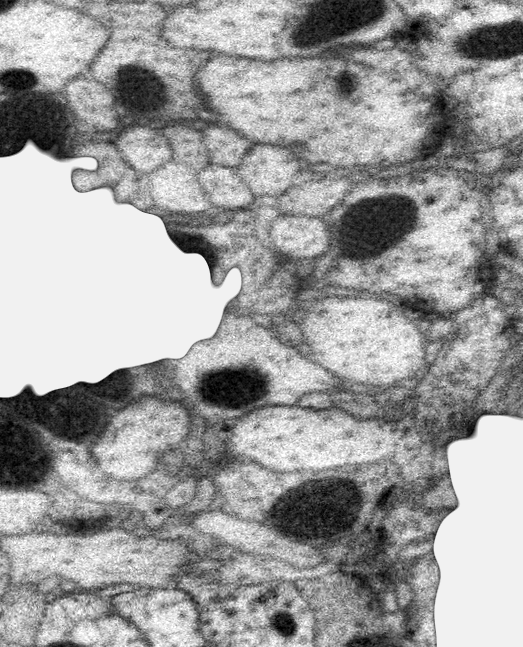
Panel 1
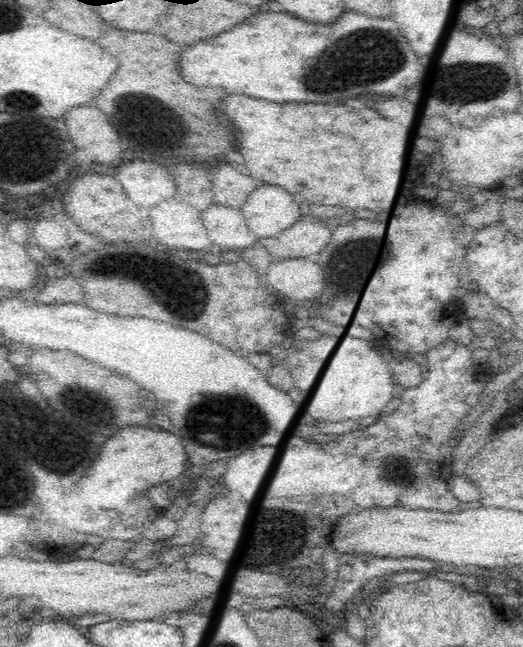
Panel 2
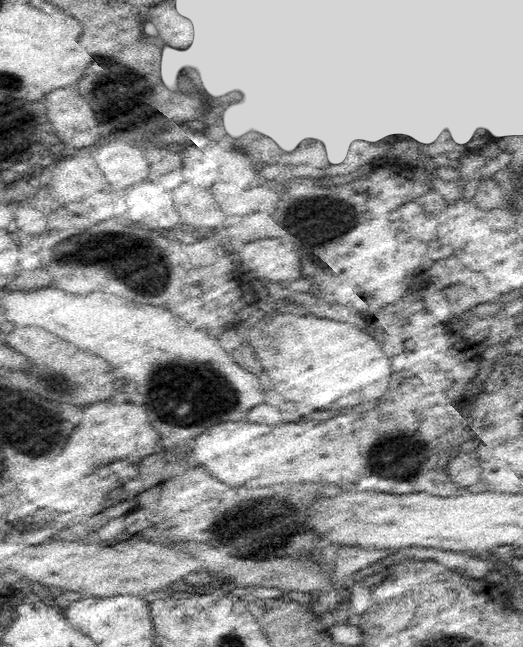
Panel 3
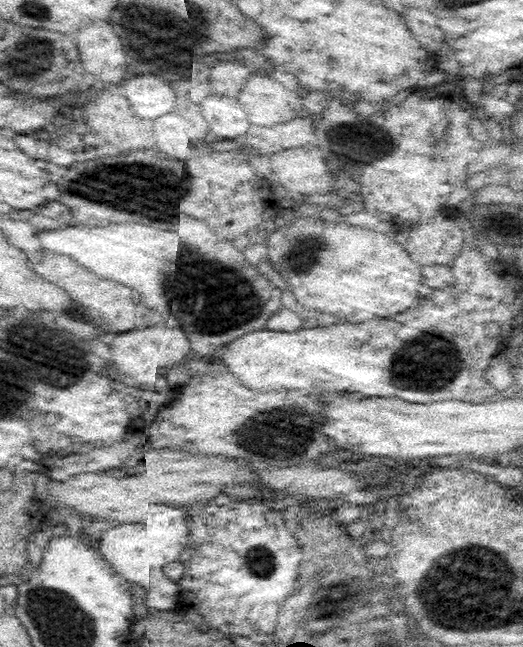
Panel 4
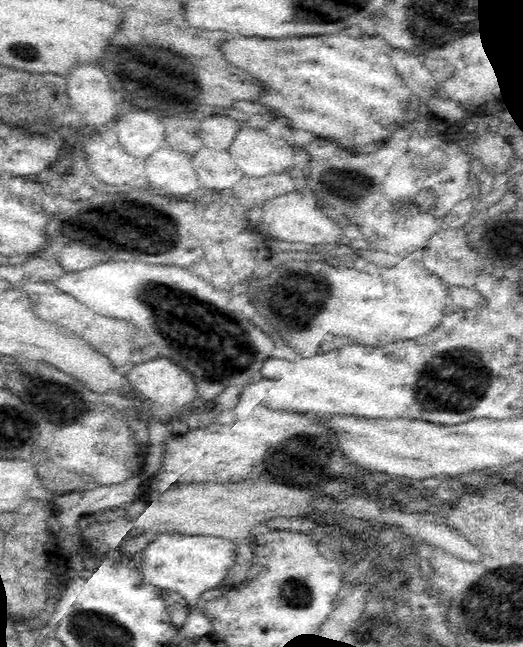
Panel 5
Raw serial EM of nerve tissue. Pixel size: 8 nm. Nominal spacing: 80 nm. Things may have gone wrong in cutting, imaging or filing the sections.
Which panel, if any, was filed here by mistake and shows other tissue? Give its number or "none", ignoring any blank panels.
none

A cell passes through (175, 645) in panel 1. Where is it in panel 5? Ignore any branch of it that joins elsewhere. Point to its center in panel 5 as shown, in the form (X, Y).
(190, 566)

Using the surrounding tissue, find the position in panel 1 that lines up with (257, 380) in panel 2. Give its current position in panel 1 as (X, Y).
(265, 340)

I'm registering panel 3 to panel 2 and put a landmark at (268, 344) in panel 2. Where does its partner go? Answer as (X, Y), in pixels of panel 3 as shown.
(237, 322)

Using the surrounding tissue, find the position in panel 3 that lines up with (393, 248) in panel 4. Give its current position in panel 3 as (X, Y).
(368, 340)

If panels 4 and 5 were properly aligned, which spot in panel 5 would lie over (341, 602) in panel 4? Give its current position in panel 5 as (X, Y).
(379, 625)

